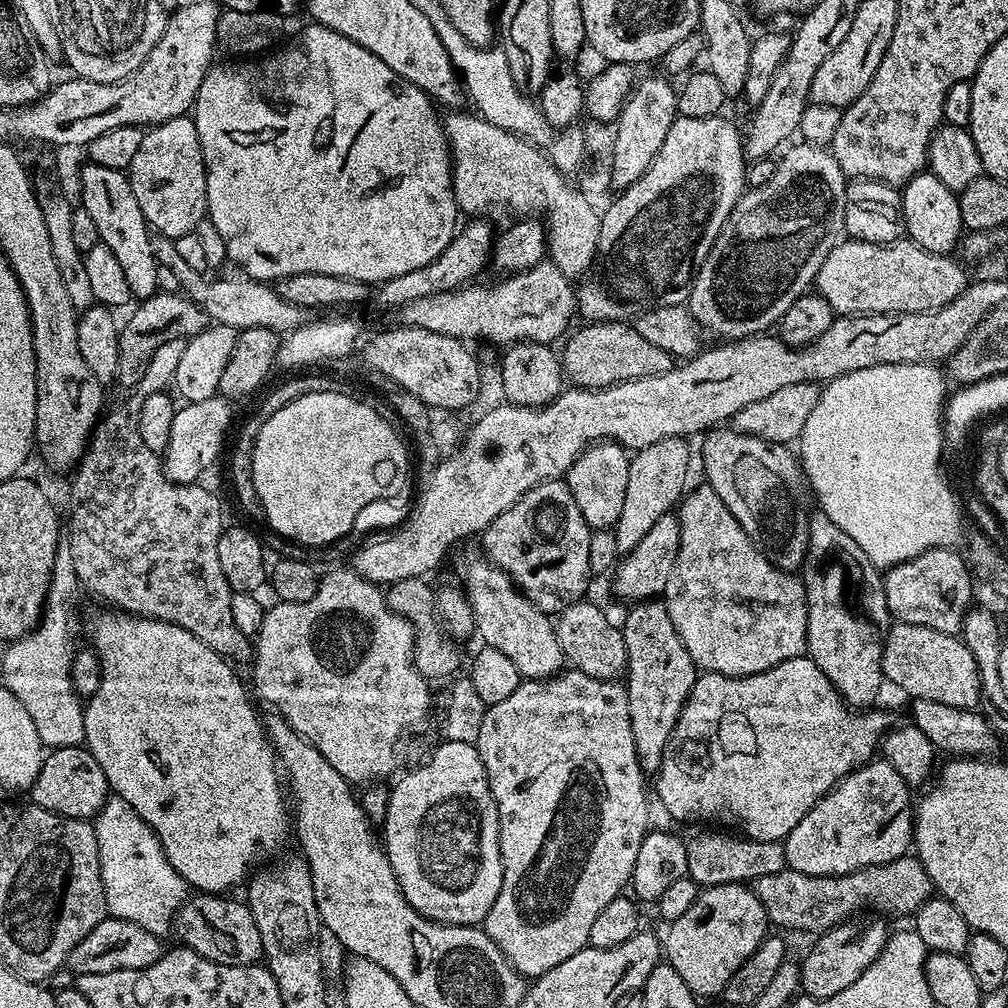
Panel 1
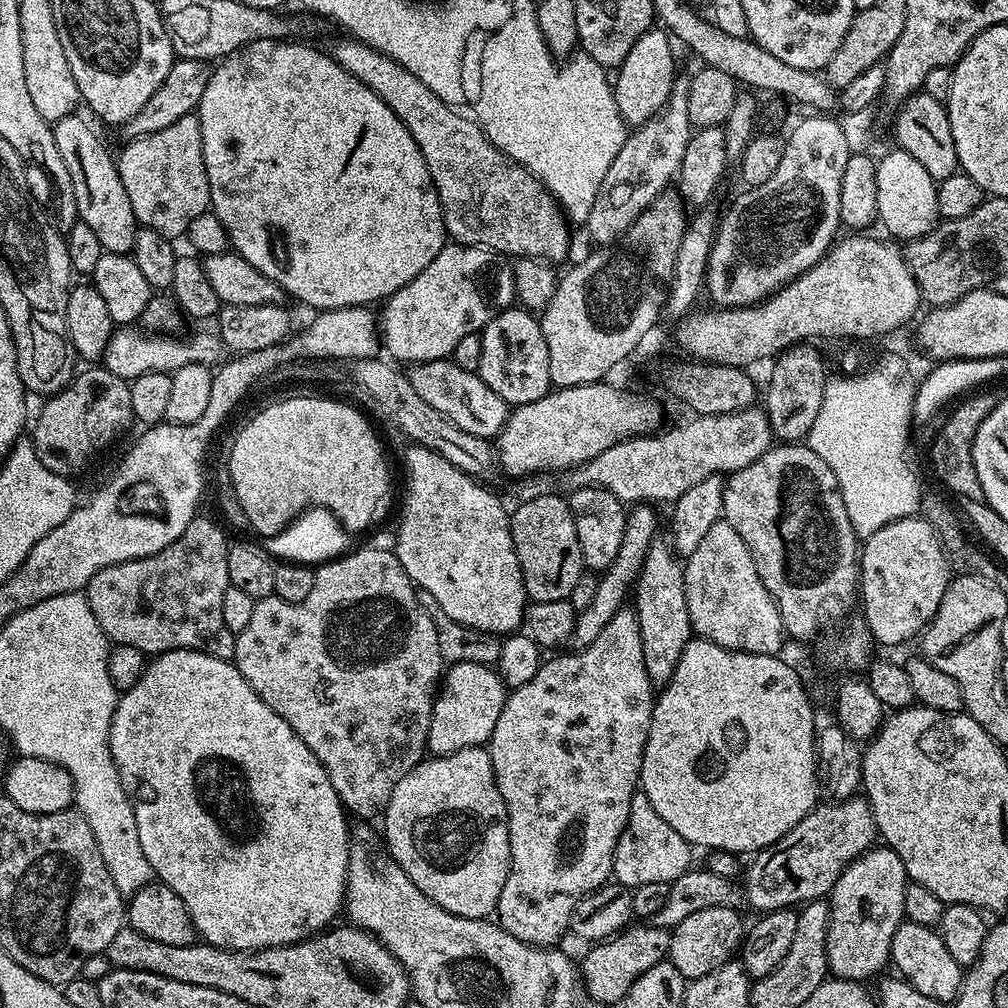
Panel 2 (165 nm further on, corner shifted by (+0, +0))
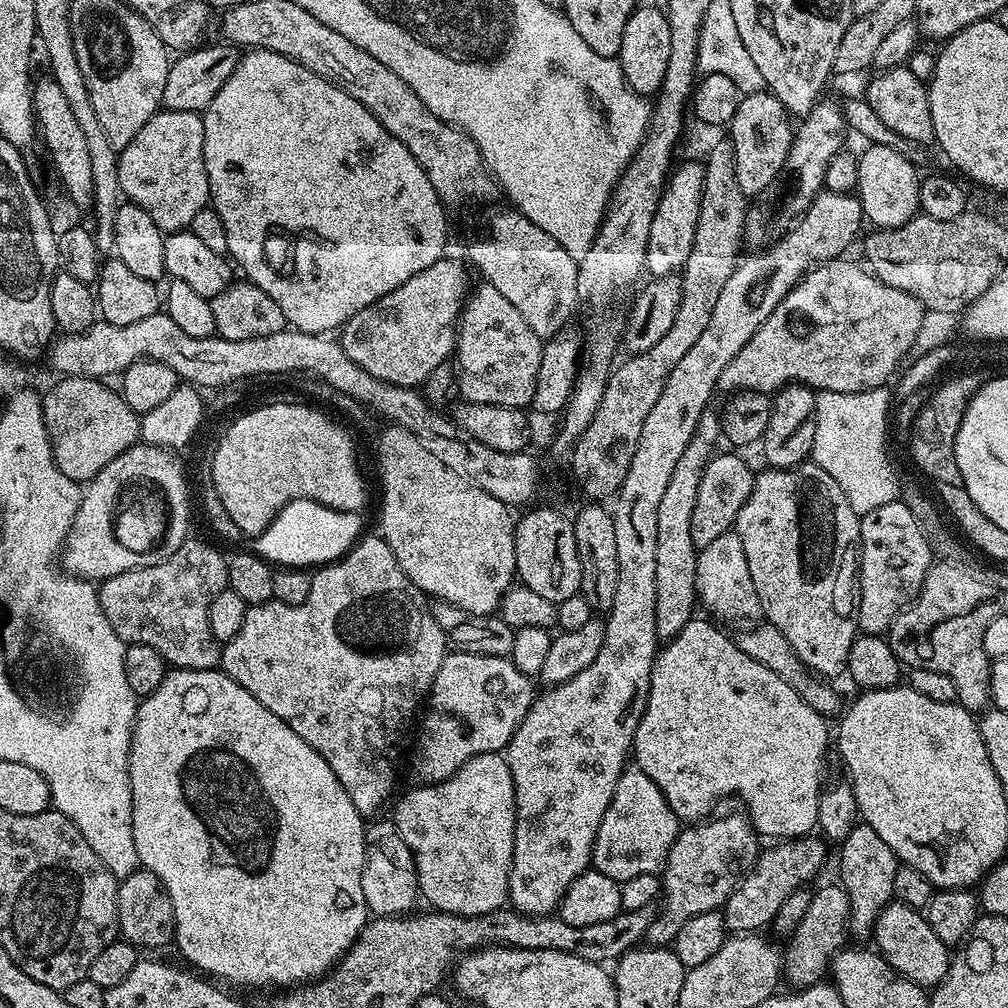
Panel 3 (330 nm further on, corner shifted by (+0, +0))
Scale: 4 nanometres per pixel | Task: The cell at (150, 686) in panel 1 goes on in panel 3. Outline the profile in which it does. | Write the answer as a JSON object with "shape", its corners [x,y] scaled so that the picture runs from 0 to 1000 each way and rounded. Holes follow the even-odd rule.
{"shape":[[[176,663],[168,666],[153,688],[138,695],[135,716],[131,719],[127,763],[131,781],[133,843],[137,843],[140,858],[152,865],[169,887],[175,912],[173,937],[191,956],[191,961],[199,960],[194,962],[207,964],[202,965],[207,969],[215,968],[210,969],[215,973],[227,972],[230,976],[251,976],[254,980],[262,980],[265,976],[298,978],[320,969],[336,956],[367,912],[359,887],[363,813],[355,808],[355,804],[351,804],[347,788],[339,784],[339,776],[331,772],[331,764],[323,760],[323,752],[319,752],[312,740],[304,740],[304,736],[300,736],[300,732],[296,732],[296,728],[292,728],[292,724],[288,724],[276,708],[268,708],[268,704],[264,704],[264,700],[248,688],[248,685],[236,681],[236,677],[220,665]]]}

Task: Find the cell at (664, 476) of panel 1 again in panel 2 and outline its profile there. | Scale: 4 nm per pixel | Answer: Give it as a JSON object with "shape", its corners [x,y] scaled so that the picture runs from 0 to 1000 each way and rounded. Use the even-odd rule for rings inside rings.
{"shape":[[[636,498],[622,505],[621,522],[617,530],[617,542],[613,545],[613,551],[603,565],[594,570],[589,585],[589,597],[585,597],[585,601],[581,601],[581,605],[577,605],[571,612],[571,624],[567,627],[566,638],[572,644],[587,639],[589,633],[593,633],[593,629],[597,629],[597,625],[601,625],[605,613],[609,613],[609,609],[613,609],[613,605],[624,598],[625,588],[628,586],[631,575],[635,572],[643,544],[653,532],[651,508],[647,504],[650,503],[646,499]]]}

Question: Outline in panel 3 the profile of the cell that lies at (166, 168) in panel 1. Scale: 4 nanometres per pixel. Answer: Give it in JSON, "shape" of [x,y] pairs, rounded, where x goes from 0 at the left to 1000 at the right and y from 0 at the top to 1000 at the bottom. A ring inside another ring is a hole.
{"shape":[[[160,109],[155,111],[133,133],[133,141],[129,145],[118,148],[117,154],[117,181],[119,189],[130,201],[136,202],[153,220],[159,229],[181,230],[191,225],[194,213],[201,206],[207,205],[206,174],[204,173],[204,161],[202,160],[202,117],[199,112],[186,111],[185,109]]]}

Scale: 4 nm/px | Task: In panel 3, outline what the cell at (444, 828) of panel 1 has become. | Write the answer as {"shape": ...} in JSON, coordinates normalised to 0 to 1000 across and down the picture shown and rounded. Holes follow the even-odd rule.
{"shape":[[[495,746],[478,748],[466,752],[445,774],[439,774],[438,778],[417,778],[412,780],[393,798],[391,814],[395,827],[402,832],[403,838],[409,844],[413,855],[414,875],[416,888],[425,892],[430,902],[435,905],[445,905],[448,909],[477,909],[486,907],[490,903],[501,900],[504,892],[504,868],[508,862],[508,848],[510,847],[510,823],[512,822],[512,789],[510,788],[510,776],[506,772],[506,760],[503,753]]]}

